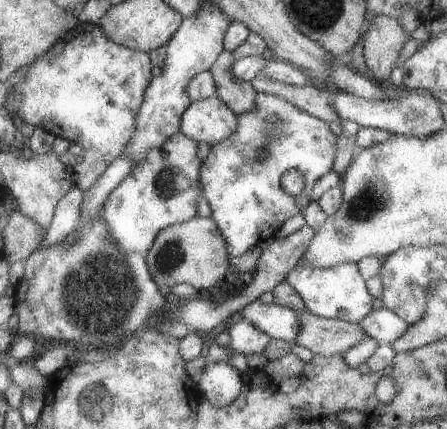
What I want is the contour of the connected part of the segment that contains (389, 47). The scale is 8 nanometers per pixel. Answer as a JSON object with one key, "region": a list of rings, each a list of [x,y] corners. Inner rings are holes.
{"region":[[[377,16],[369,23],[367,33],[362,37],[368,75],[379,84],[388,85],[395,67],[401,66],[401,49],[409,41],[399,19],[391,16]]]}

